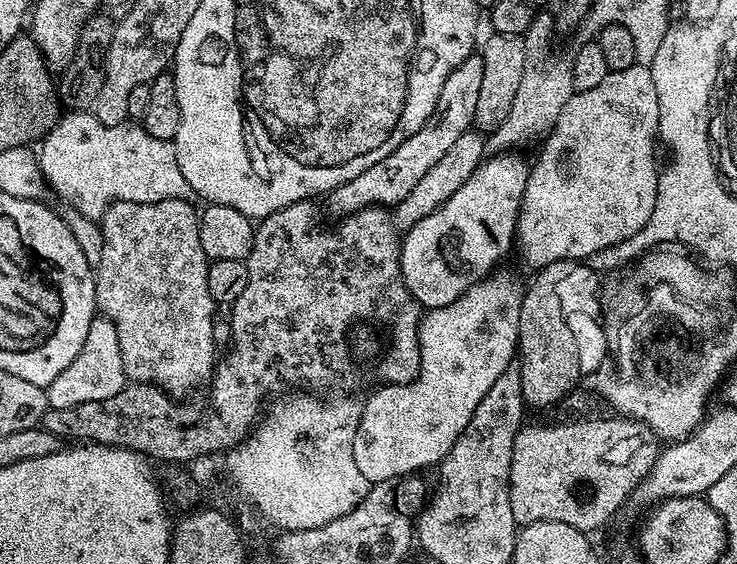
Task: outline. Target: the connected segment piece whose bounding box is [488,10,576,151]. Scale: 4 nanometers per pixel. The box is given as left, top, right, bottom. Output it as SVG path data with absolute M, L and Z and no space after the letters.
M548 10L537 11L530 26L524 34L526 46L526 70L523 71L521 85L517 96L510 106L510 113L503 119L499 127L493 129L488 138L489 149L502 146L506 151L514 146L524 144L534 138L542 140L552 132L563 106L575 95L571 69L567 66L553 66L550 60L550 42L554 34L554 20Z

